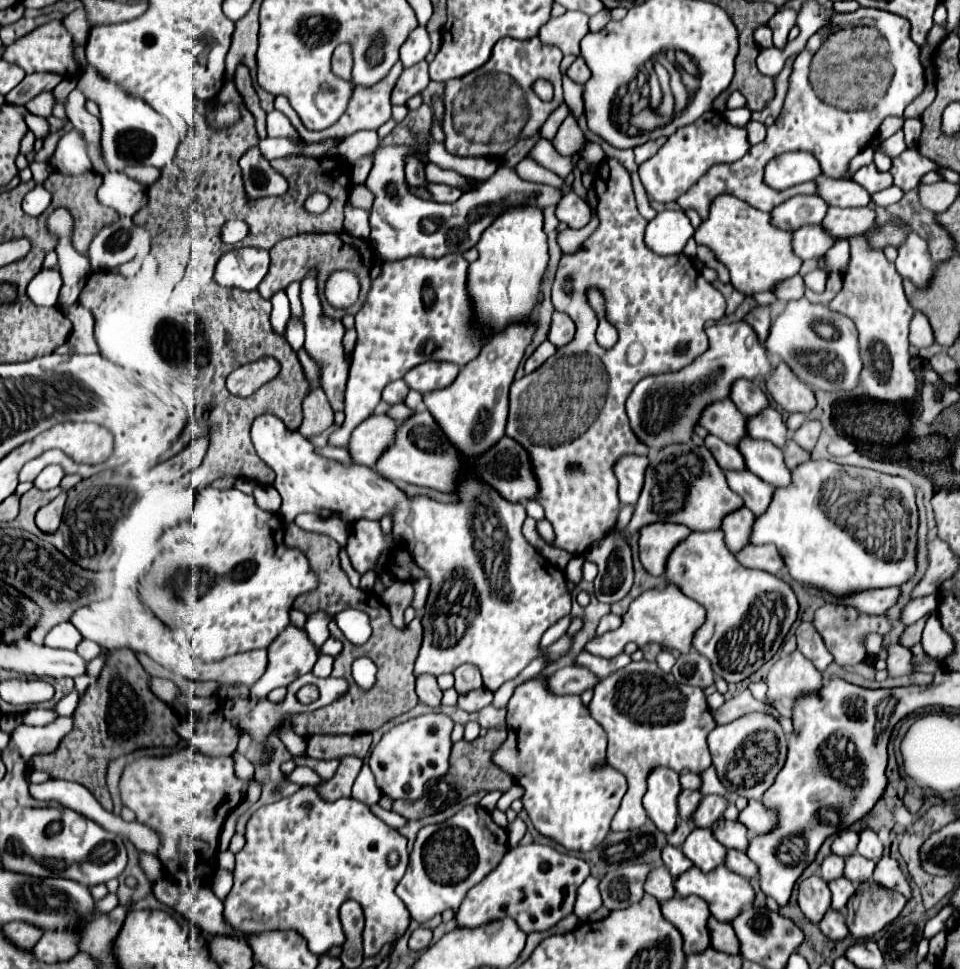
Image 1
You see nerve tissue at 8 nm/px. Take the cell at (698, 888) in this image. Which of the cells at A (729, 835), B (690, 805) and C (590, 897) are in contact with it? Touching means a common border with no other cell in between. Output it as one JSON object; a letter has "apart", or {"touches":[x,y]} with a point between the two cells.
{"A":"apart","B":"apart","C":"apart"}

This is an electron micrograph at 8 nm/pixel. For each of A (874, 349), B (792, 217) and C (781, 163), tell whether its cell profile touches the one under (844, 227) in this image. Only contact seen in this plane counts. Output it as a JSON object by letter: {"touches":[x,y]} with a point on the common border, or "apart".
{"A":{"touches":[856,234]},"B":{"touches":[824,215]},"C":"apart"}

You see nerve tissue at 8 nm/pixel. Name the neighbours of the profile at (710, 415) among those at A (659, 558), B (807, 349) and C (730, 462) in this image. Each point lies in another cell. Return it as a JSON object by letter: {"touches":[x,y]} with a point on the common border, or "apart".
{"A":"apart","B":"apart","C":{"touches":[722,439]}}

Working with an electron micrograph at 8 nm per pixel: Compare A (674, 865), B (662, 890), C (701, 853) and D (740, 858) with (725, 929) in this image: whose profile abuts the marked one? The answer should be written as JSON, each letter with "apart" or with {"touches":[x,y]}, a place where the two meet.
{"A":"apart","B":"apart","C":"apart","D":"apart"}

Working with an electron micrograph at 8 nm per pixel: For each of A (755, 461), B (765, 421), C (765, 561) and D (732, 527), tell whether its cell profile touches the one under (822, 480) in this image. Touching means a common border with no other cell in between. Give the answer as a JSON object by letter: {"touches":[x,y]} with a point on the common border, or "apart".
{"A":{"touches":[788,483]},"B":"apart","C":{"touches":[775,547]},"D":{"touches":[751,529]}}

